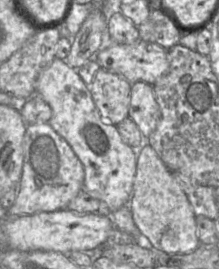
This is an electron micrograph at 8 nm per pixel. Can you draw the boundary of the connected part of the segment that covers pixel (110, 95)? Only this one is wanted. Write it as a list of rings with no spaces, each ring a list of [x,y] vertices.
[[[101,68],[96,72],[90,92],[101,116],[117,126],[129,117],[131,83],[120,75]]]

